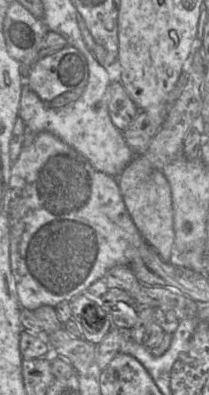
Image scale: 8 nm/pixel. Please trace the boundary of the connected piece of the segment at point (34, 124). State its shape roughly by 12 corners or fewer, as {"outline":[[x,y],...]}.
{"outline":[[85,58],[74,103],[52,108],[25,82],[19,117],[118,178],[136,155],[109,115],[109,73]]}

